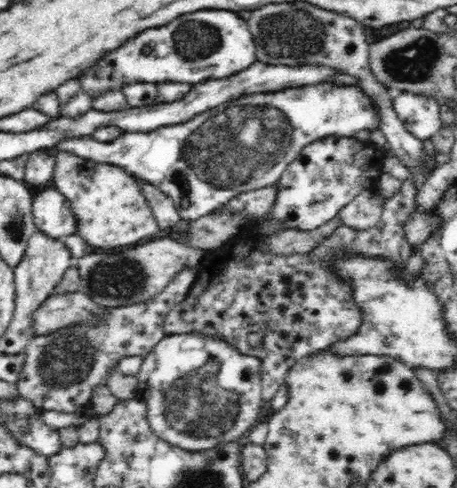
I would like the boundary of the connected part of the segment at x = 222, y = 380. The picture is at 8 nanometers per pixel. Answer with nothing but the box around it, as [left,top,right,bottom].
[135,333,263,452]

